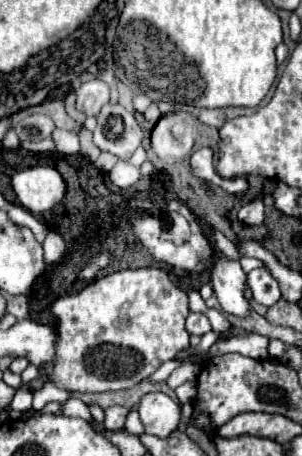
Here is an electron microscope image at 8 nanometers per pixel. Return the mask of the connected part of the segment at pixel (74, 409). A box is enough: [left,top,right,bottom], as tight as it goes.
[63,397,93,421]

